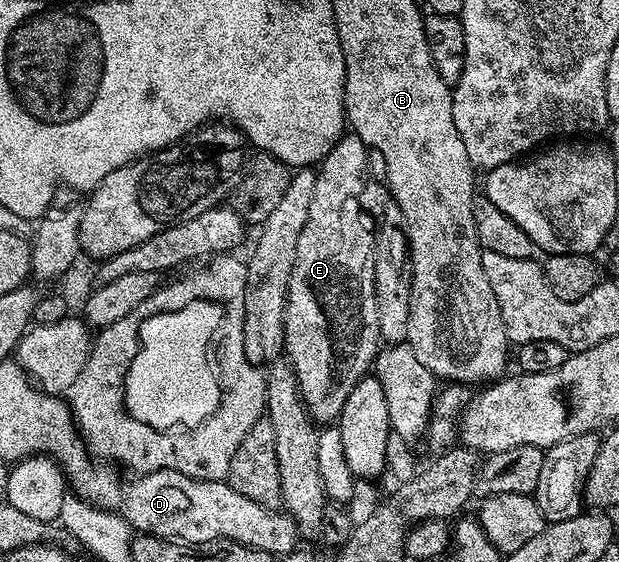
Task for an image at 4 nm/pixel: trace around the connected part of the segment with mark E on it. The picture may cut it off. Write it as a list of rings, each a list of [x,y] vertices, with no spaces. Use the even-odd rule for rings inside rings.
[[[352,133],[342,134],[337,140],[337,144],[332,147],[321,160],[316,168],[317,180],[315,181],[315,193],[311,193],[311,209],[307,213],[307,225],[303,225],[303,233],[299,233],[299,245],[295,245],[295,263],[291,265],[291,281],[287,285],[287,305],[285,306],[285,345],[283,348],[284,358],[288,366],[293,368],[293,376],[297,379],[297,384],[301,390],[301,400],[305,402],[306,409],[309,410],[309,418],[317,425],[329,425],[340,419],[341,410],[347,401],[351,389],[365,375],[370,374],[373,360],[377,357],[381,334],[379,333],[379,313],[375,313],[375,245],[377,244],[377,226],[381,224],[381,219],[385,215],[385,205],[387,202],[387,187],[380,178],[369,172],[370,148],[365,146],[365,142]]]

